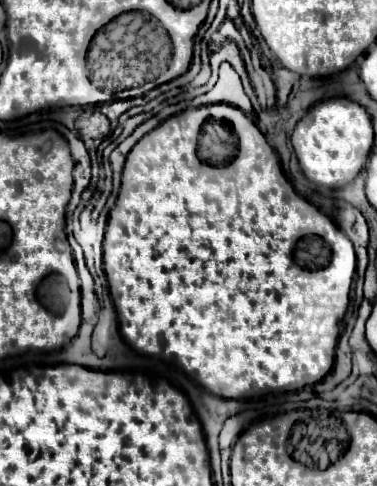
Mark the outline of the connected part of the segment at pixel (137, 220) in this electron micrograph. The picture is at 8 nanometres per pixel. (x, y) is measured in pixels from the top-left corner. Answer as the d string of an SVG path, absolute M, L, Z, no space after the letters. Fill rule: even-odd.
M209 104L209 106L199 106L199 108L189 108L189 110L185 110L185 112L181 112L181 114L175 114L175 116L171 116L171 118L167 118L167 120L165 120L165 122L163 122L163 124L159 124L159 126L157 126L157 128L153 128L153 130L151 130L151 132L147 132L147 134L145 134L145 136L143 136L143 138L141 138L141 140L139 140L139 142L137 142L137 144L135 144L135 146L133 146L133 148L131 148L131 152L129 152L129 156L127 156L127 162L125 162L125 168L123 168L123 176L121 176L121 190L119 190L119 198L117 198L117 204L115 204L115 208L113 208L113 210L111 210L111 214L109 214L109 218L107 218L107 232L105 232L105 238L103 238L103 268L105 268L105 276L107 276L107 282L109 282L109 290L111 290L111 298L113 298L113 304L115 304L115 310L117 310L117 316L119 316L119 322L121 322L121 334L123 334L123 338L125 338L125 342L127 342L127 344L129 344L129 346L131 346L131 348L137 348L137 350L141 350L141 352L145 352L145 354L163 354L163 356L173 356L173 358L175 358L175 360L177 360L177 362L179 362L179 364L181 364L181 366L183 366L183 370L185 370L185 372L187 372L187 374L195 374L195 376L197 376L197 380L199 380L199 384L201 384L201 386L203 386L203 388L205 388L205 390L207 390L207 392L211 392L211 394L215 394L215 396L221 396L221 398L231 398L231 400L239 400L239 398L243 398L243 396L245 396L245 394L247 394L247 392L249 392L249 390L253 390L253 388L259 388L259 390L265 390L265 388L285 388L285 386L295 386L295 388L303 388L303 386L307 386L307 384L315 384L315 382L319 382L319 380L321 380L321 378L323 378L323 376L325 376L325 374L327 374L327 372L329 372L329 370L331 370L331 366L333 366L333 356L335 356L335 346L337 346L337 338L339 338L339 335L340 335L340 329L339 329L339 328L340 328L340 325L341 325L341 323L342 323L342 321L343 321L343 314L345 314L345 310L347 310L347 308L348 308L348 306L349 306L349 303L350 303L350 299L349 299L349 290L351 290L351 282L353 282L353 276L355 276L355 252L353 252L353 244L351 244L351 242L349 242L349 238L347 238L347 236L345 236L345 234L343 234L343 232L341 232L341 230L339 230L339 228L337 228L337 225L336 225L336 224L335 224L335 222L333 222L333 220L332 220L332 219L331 219L331 218L330 218L330 217L329 217L329 216L327 216L327 215L326 215L326 214L325 214L325 213L324 213L324 212L323 212L323 211L322 211L322 210L321 210L321 209L319 209L319 208L318 208L318 207L316 207L316 206L315 206L315 205L313 205L313 204L312 204L312 203L310 203L310 202L309 202L309 201L308 201L308 200L306 200L306 199L305 199L305 198L304 198L304 197L302 197L302 196L301 196L301 195L300 195L300 194L299 194L299 193L297 193L297 192L296 192L296 191L295 191L295 190L293 190L293 186L291 186L291 184L289 184L289 180L287 180L287 178L285 178L285 176L283 176L283 172L281 172L281 166L279 166L279 158L277 158L277 154L275 154L275 150L273 150L273 148L271 148L271 146L269 146L269 144L267 144L267 140L265 140L265 136L263 136L263 134L261 134L261 132L259 132L259 128L257 128L257 126L255 126L255 124L253 124L253 122L251 122L251 120L249 120L249 118L247 118L247 116L245 116L245 114L243 114L243 112L239 112L239 110L237 110L237 108L231 108L231 106L229 106L229 104ZM201 120L209 120L209 122L207 122L207 124L205 124L205 130L203 130L203 136L201 136L201 140L199 140L199 154L201 154L201 158L203 158L203 160L205 160L205 162L207 162L207 164L201 164L201 160L197 160L197 132L201 132ZM221 120L223 120L223 121L226 121L226 122L227 122L227 123L229 123L229 124L230 124L230 125L231 125L231 126L232 126L232 128L233 128L233 130L234 130L234 132L235 132L235 134L236 134L236 135L237 135L237 136L239 136L239 140L241 140L241 156L237 156L237 160L233 160L233 164L229 164L229 168L209 168L209 164L215 164L215 166L219 166L219 164L227 164L227 162L229 162L229 160L231 160L231 158L233 158L233 156L235 156L235 154L237 154L237 138L235 138L235 134L233 134L233 130L231 130L231 126L229 126L229 124L225 124L225 122L221 122ZM293 258L295 258L295 262L297 262L297 264L299 264L299 266L301 266L301 268L291 268L291 266L293 266Z

